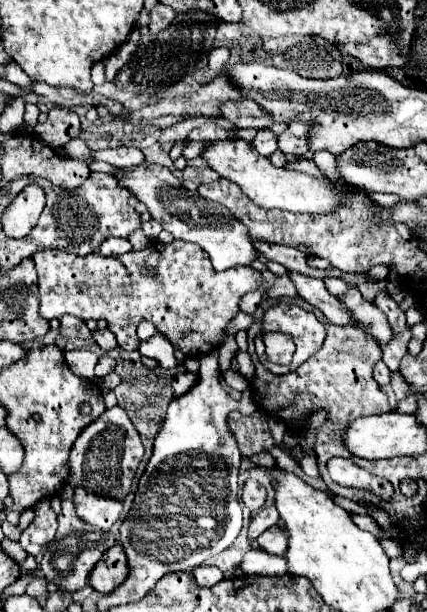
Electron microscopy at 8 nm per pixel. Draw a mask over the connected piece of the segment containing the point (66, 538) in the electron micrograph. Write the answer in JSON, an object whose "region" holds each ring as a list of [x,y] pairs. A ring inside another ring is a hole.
{"region":[[[63,501],[63,509],[59,513],[59,529],[55,539],[47,545],[47,551],[43,553],[43,567],[41,567],[41,577],[47,577],[53,581],[61,591],[75,593],[87,585],[87,577],[95,563],[101,559],[101,555],[115,545],[115,537],[107,531],[101,531],[93,525],[85,525],[75,513],[73,501]]]}

